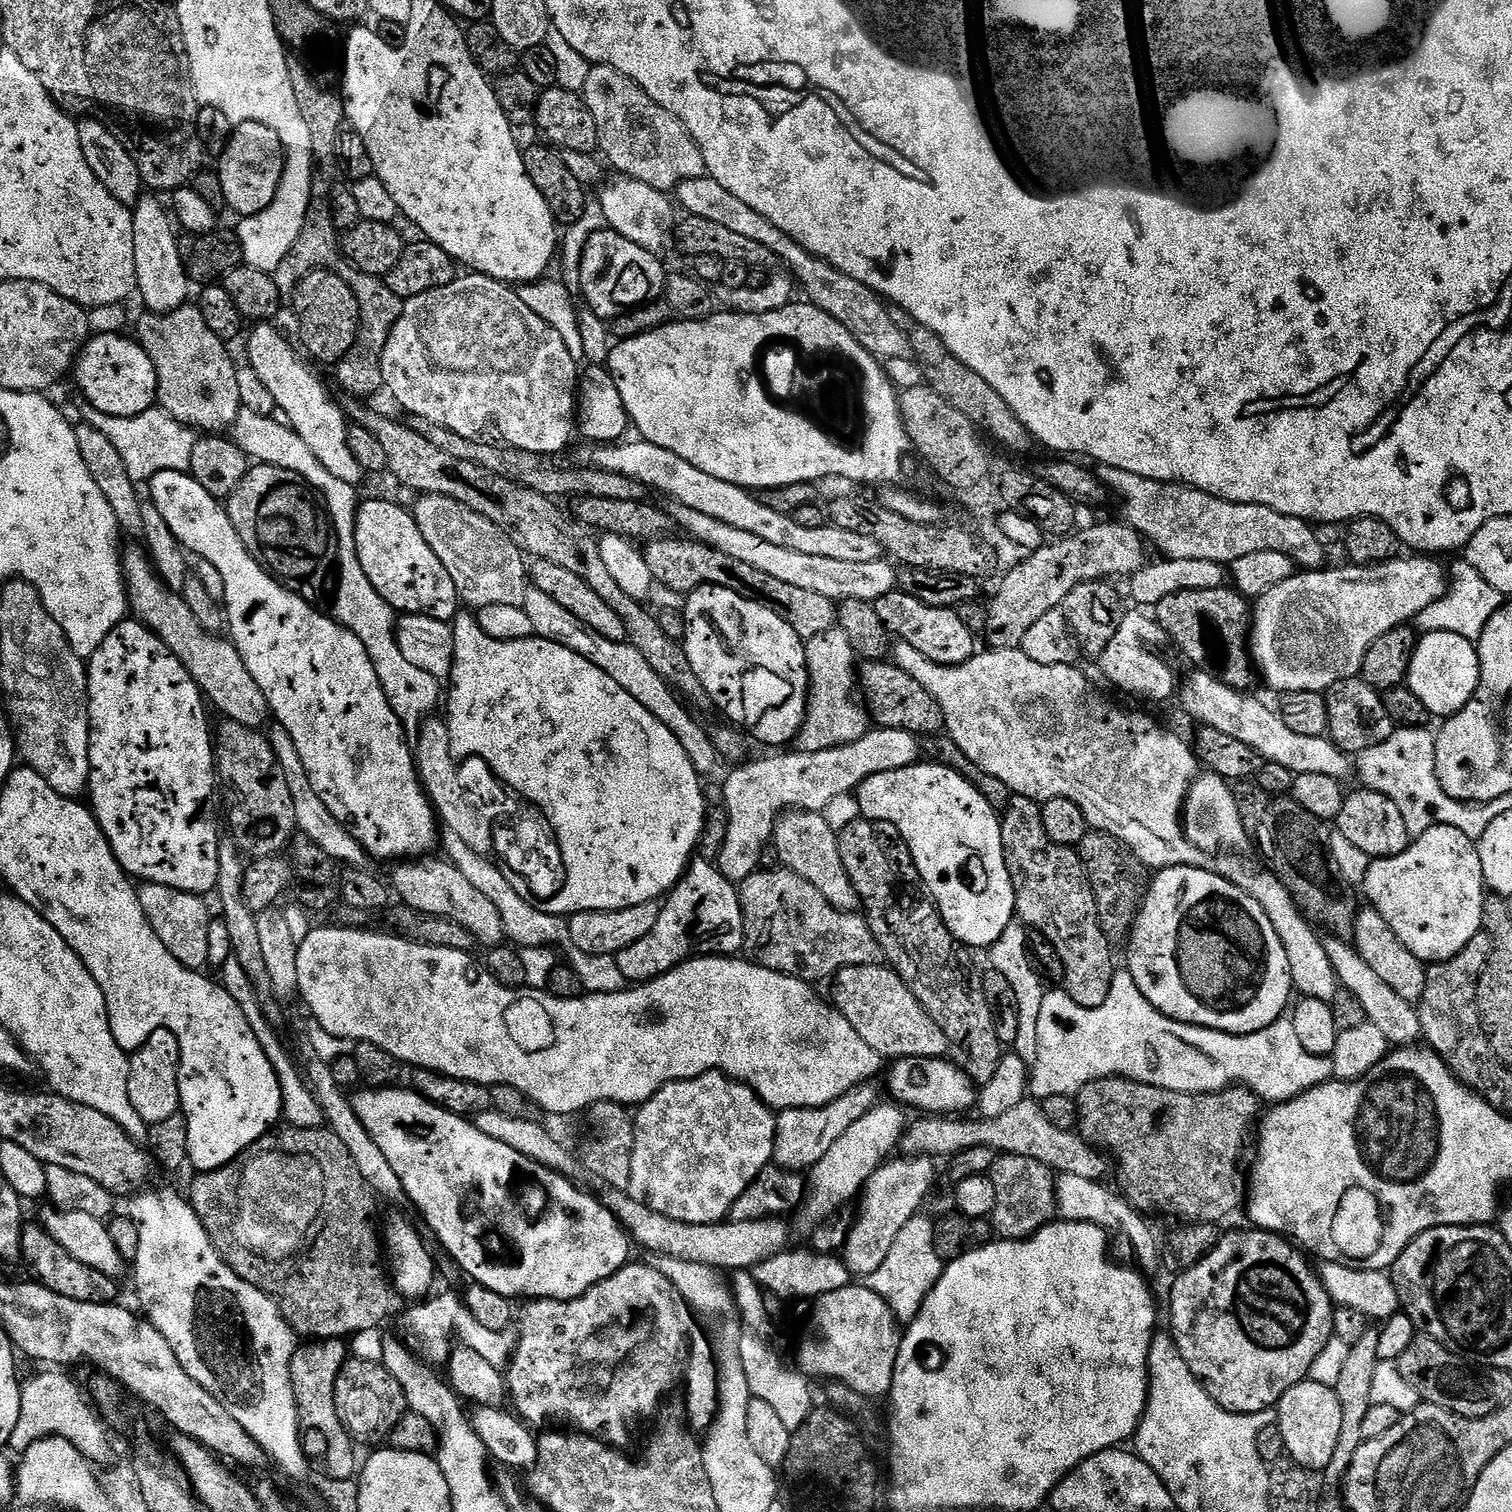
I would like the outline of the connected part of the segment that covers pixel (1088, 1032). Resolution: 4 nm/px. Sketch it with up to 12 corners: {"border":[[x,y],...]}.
{"border":[[1045,991],[1030,1092],[1104,1076],[1278,1105],[1328,1083],[1290,1018],[1245,1036]]}

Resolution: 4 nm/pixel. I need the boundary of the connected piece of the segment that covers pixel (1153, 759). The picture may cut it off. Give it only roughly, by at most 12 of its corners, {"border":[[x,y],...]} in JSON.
{"border":[[1020,648],[890,656],[962,754],[1149,870],[1184,837],[1198,757]]}

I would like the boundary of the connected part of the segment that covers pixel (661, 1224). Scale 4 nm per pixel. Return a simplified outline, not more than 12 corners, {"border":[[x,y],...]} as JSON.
{"border":[[632,1216],[643,1247],[721,1270],[785,1251],[780,1218],[718,1224]]}

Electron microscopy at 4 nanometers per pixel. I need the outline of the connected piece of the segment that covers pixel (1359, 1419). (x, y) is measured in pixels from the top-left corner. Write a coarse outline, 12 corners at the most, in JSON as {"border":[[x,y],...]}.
{"border":[[1365,1327],[1334,1379],[1342,1431],[1326,1476],[1343,1481],[1364,1443],[1379,1331]]}

